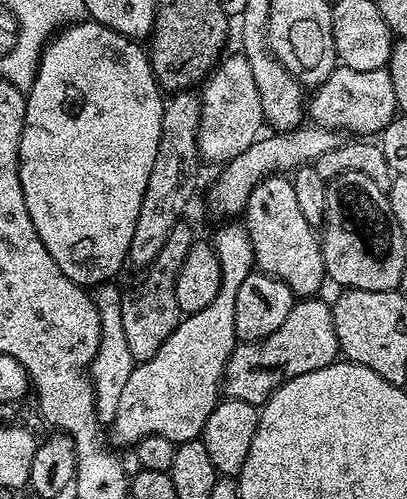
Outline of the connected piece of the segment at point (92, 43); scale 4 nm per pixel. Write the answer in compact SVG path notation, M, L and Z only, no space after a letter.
M84 18L78 24L62 29L58 35L47 41L43 55L39 57L39 69L33 86L25 92L27 109L19 143L19 177L21 190L25 194L25 210L29 210L29 218L33 218L33 226L37 226L41 242L45 242L45 250L53 254L53 262L61 266L63 273L74 284L98 286L114 281L114 276L122 270L123 264L128 263L127 251L133 240L133 230L137 226L141 198L145 198L145 186L149 186L149 170L153 170L153 161L157 159L157 142L161 142L165 96L155 80L148 53L144 49L142 52L135 44L138 43L132 37L122 36L109 26Z

